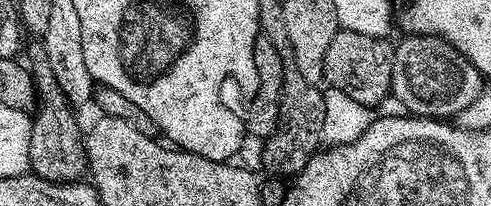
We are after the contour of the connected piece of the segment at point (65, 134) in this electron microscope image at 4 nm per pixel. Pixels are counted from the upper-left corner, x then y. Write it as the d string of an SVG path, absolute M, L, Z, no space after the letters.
M43 41L27 43L27 65L36 80L38 105L31 115L32 131L30 132L30 170L31 173L51 182L79 182L89 173L88 153L84 147L85 131L76 123L73 107L66 100L58 80L48 63Z

